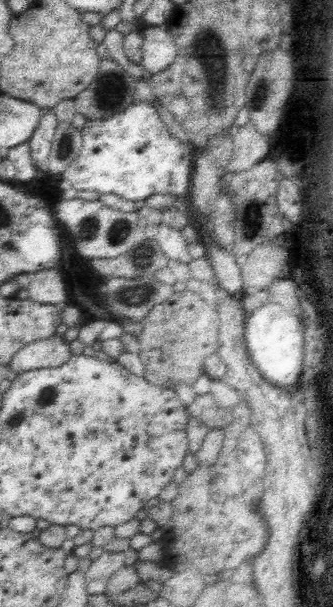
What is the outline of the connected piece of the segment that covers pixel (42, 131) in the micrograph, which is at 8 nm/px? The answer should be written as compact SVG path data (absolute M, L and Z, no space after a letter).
M46 108L45 110L39 125L27 141L33 166L43 172L47 172L49 167L50 151L58 124L53 109Z

